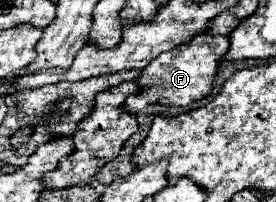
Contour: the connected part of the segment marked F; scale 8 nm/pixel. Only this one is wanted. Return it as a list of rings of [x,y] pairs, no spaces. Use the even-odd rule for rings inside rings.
[[[205,32],[205,34],[197,34],[195,40],[183,44],[183,46],[163,52],[159,58],[151,60],[151,64],[141,70],[141,76],[137,80],[139,92],[131,94],[125,100],[123,110],[137,114],[147,104],[155,104],[155,102],[187,106],[193,100],[201,100],[203,96],[207,96],[211,92],[213,76],[223,58],[223,52],[227,52],[227,44],[229,44],[227,36],[209,36]]]

